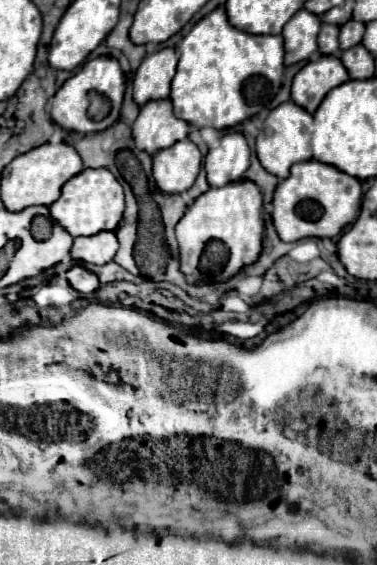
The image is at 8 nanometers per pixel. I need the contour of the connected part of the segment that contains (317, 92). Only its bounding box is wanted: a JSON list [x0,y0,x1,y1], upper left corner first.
[291,56,349,112]

